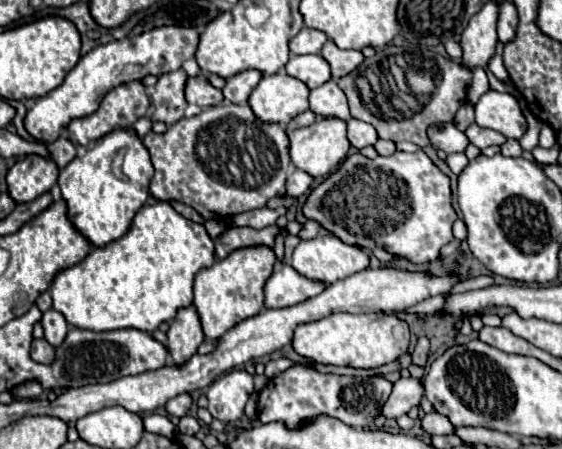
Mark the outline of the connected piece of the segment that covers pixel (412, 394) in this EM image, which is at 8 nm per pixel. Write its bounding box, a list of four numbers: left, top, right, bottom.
[382,377,424,419]

